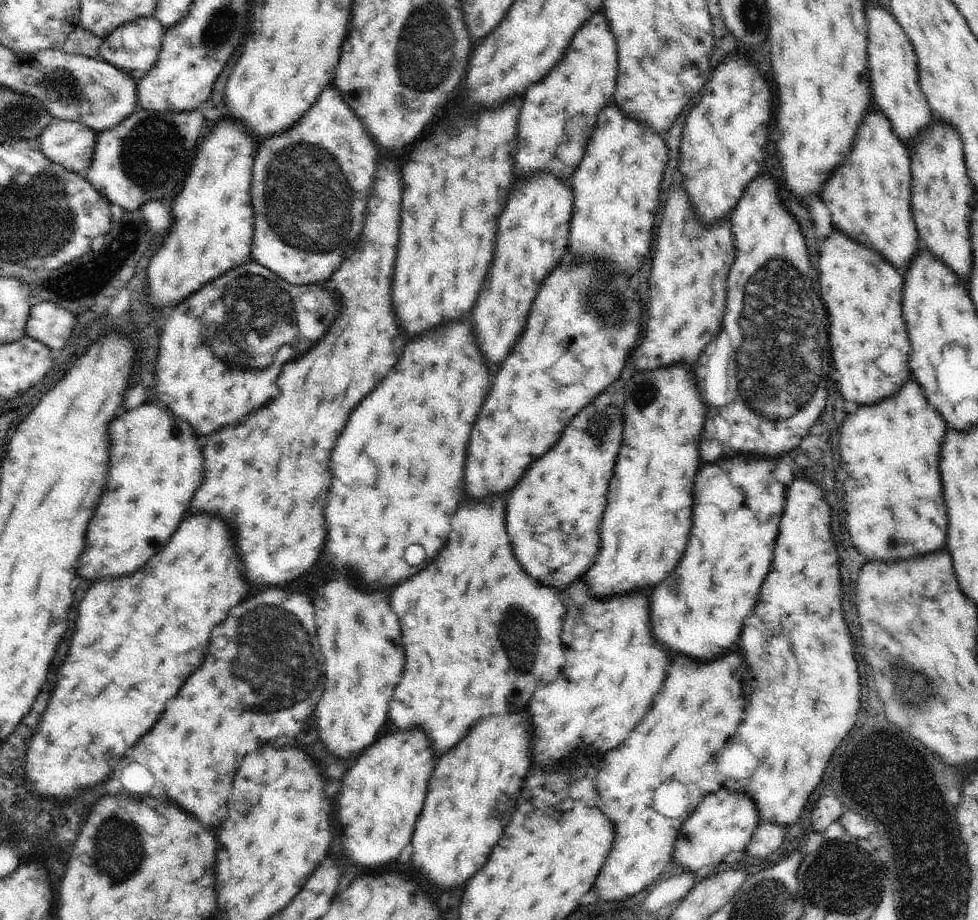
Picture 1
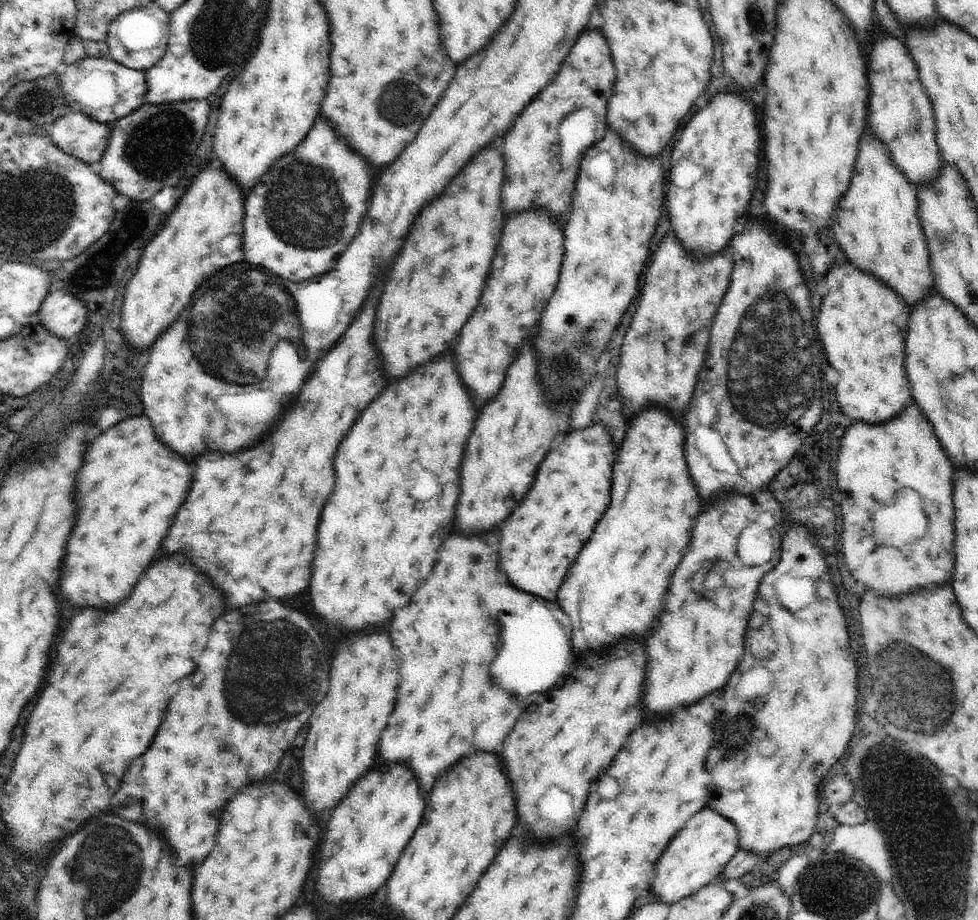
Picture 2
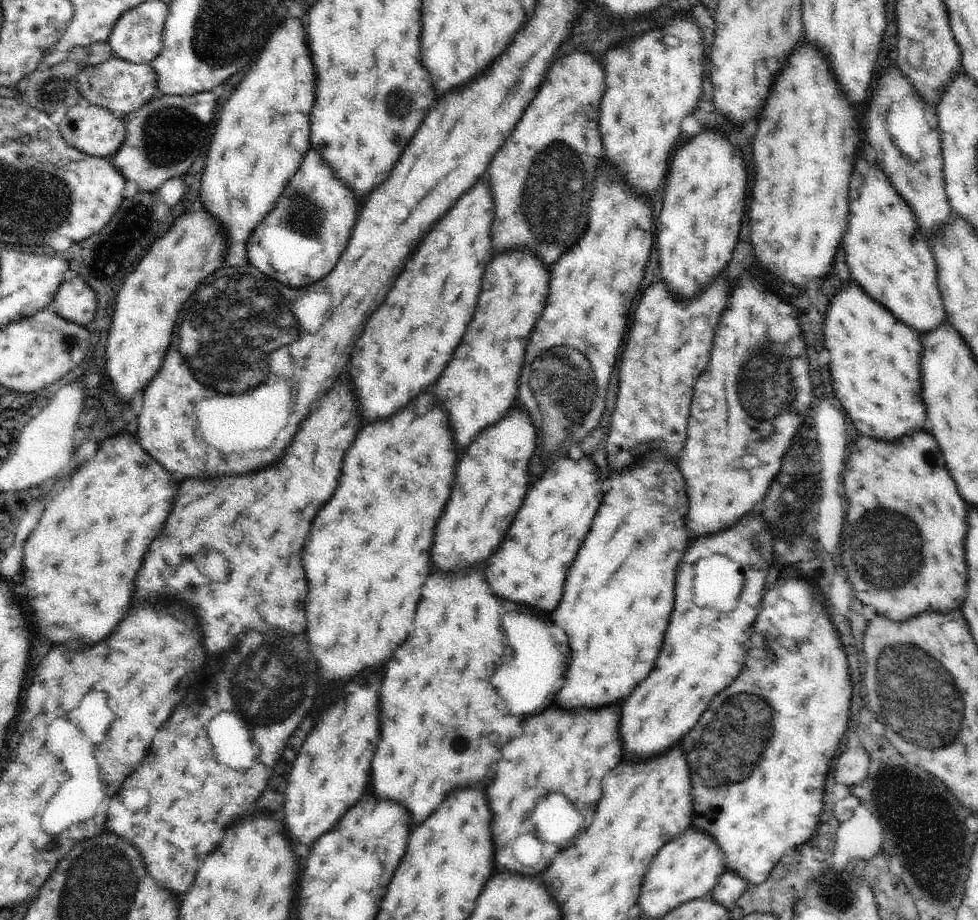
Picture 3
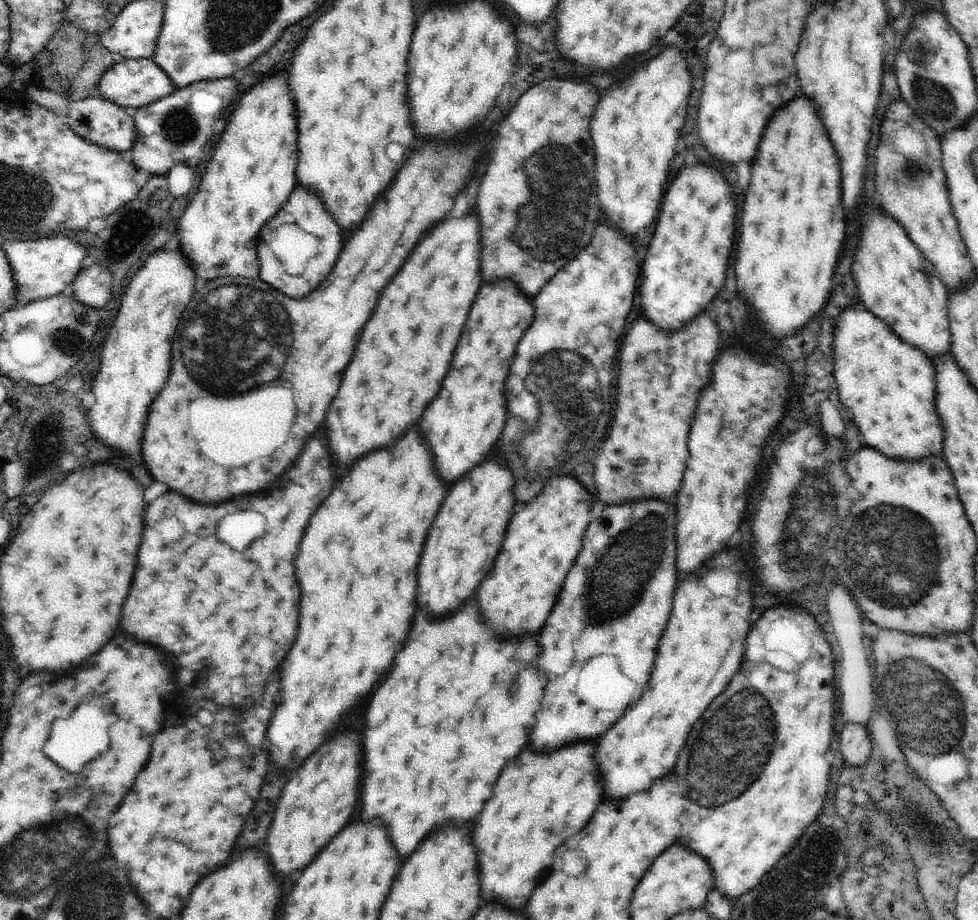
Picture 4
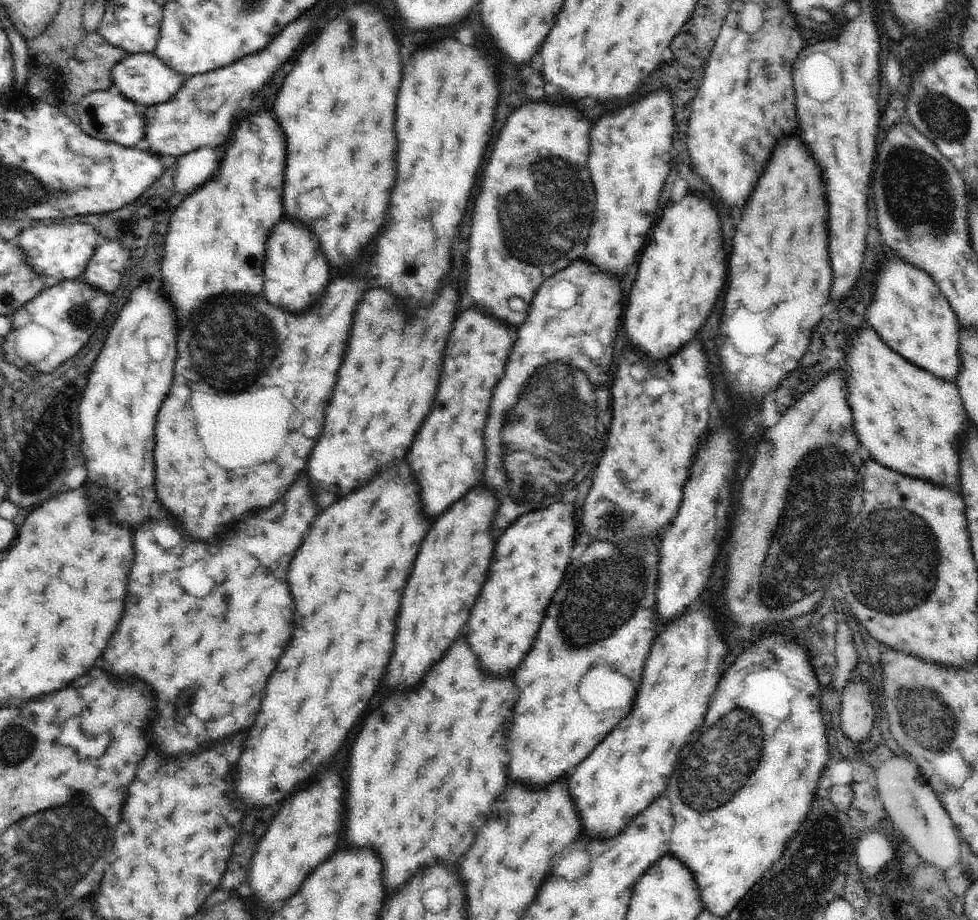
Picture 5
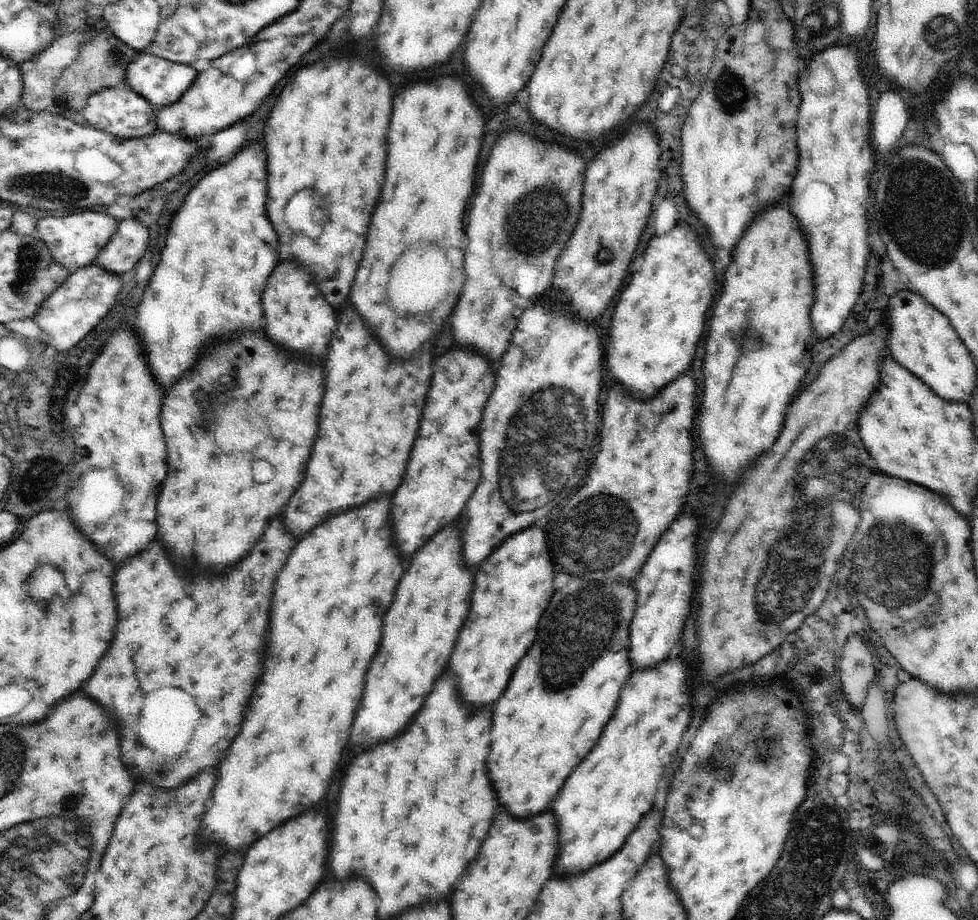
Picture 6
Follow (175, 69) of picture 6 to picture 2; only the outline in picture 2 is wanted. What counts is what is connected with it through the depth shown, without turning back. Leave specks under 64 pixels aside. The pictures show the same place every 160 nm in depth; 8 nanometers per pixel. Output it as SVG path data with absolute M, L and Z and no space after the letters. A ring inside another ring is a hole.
M85 57L69 65L62 64L54 74L70 110L76 110L76 113L102 110L102 118L92 118L96 122L111 125L144 104L146 73L129 69L110 58Z

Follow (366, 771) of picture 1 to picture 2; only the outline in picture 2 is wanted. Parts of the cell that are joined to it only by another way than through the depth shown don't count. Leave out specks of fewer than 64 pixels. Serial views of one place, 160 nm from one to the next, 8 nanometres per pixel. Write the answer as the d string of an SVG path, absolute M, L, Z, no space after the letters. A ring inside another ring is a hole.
M408 766L368 770L336 806L320 846L318 890L334 904L356 904L372 896L392 874L404 846L414 836L424 814L424 794Z

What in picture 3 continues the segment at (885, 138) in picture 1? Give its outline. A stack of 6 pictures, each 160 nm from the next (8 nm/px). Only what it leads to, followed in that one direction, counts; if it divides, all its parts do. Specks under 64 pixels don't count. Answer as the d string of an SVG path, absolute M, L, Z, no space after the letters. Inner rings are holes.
M858 158L850 180L850 222L848 232L842 238L842 248L852 278L864 288L864 292L892 310L894 316L898 316L904 324L916 328L918 332L930 332L946 320L936 280L936 260L928 248L926 234L920 230L908 202L904 202L904 198L900 198L900 194L896 194L894 186L888 182L884 170L880 170L876 162L868 162L866 158Z

